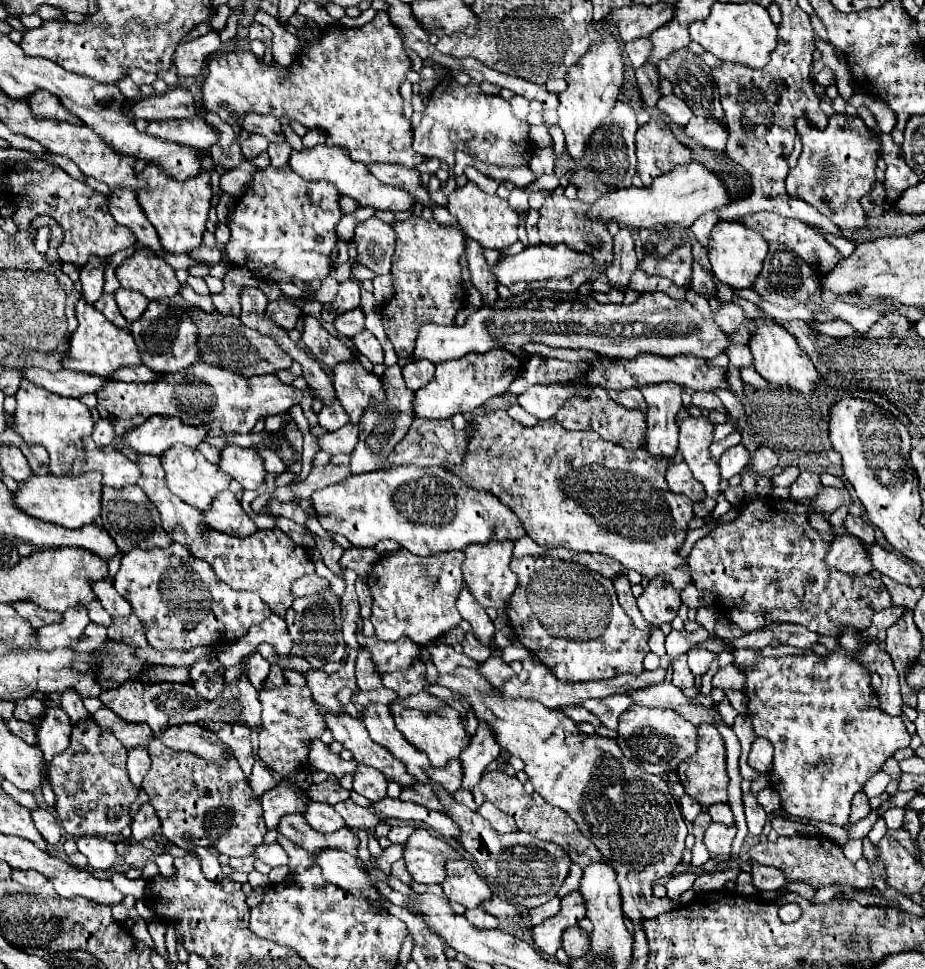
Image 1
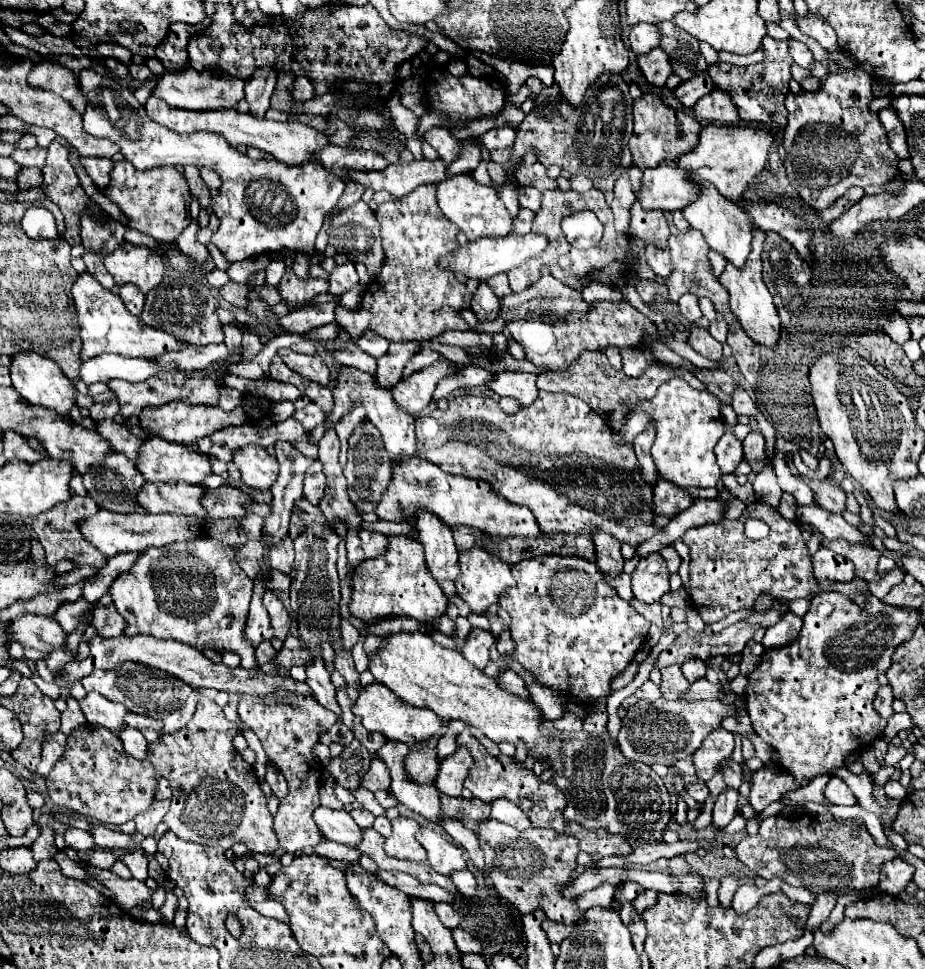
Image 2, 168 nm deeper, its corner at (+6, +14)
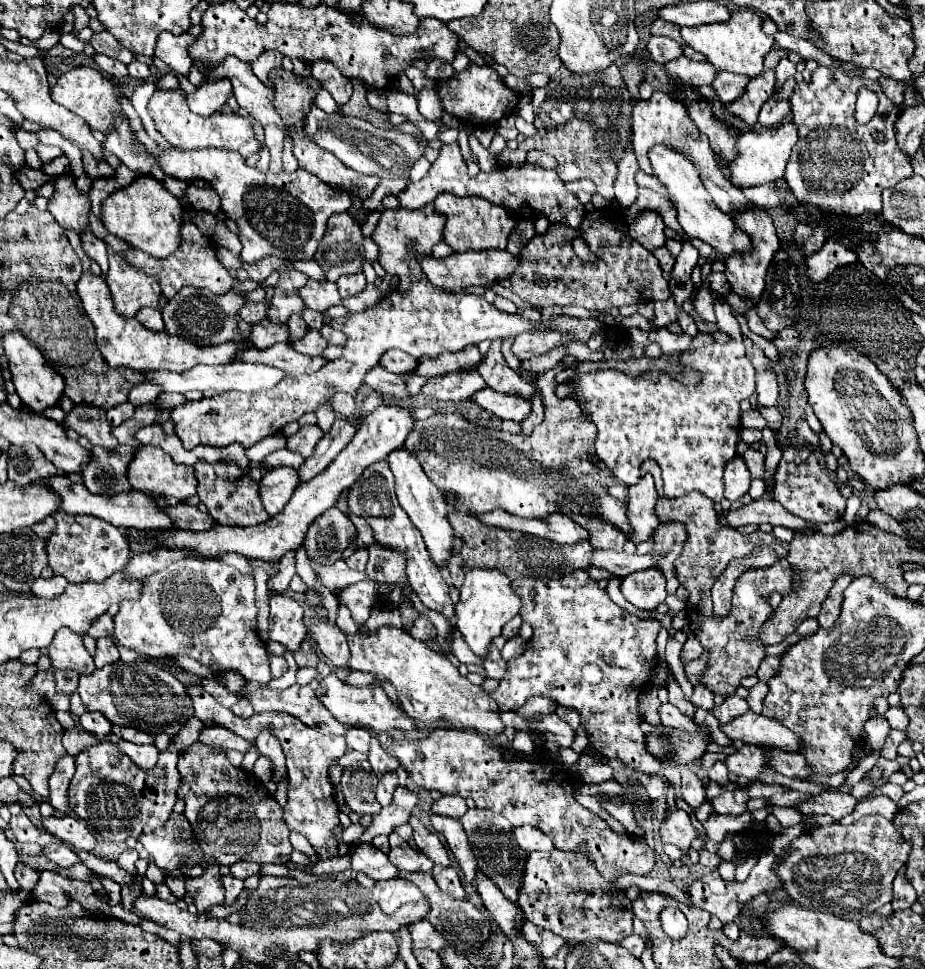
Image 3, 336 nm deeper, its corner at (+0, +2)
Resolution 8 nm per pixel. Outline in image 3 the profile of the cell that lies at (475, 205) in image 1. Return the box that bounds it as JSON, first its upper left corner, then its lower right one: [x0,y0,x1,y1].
[433,194,517,252]

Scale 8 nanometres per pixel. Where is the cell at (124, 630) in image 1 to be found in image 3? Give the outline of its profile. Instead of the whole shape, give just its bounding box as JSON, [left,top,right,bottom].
[95,636,119,668]

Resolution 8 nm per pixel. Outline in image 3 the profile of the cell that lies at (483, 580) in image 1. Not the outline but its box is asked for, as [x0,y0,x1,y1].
[455,568,521,658]

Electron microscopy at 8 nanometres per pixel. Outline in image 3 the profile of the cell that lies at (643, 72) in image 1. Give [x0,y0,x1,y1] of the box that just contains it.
[665,56,717,86]

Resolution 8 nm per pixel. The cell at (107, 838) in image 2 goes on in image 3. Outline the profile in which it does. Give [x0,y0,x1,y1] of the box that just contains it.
[43,816,95,852]

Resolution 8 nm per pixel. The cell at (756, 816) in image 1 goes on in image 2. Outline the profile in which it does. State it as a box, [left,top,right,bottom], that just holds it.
[717,760,743,788]

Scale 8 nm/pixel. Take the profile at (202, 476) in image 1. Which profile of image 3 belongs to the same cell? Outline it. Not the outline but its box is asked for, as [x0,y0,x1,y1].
[129,446,197,500]

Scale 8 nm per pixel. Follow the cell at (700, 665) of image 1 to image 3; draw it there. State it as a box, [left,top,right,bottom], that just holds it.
[691,684,715,710]

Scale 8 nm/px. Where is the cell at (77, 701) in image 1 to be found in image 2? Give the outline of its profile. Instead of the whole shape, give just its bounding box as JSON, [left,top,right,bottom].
[61,698,87,736]

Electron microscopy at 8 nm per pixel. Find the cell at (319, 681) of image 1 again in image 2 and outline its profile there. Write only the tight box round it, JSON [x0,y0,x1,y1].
[353,718,387,754]

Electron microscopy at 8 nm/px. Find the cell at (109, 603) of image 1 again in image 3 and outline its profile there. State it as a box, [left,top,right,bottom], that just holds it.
[31,576,67,598]

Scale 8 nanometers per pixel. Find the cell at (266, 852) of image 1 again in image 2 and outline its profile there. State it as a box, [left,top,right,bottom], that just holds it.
[237,696,337,854]

